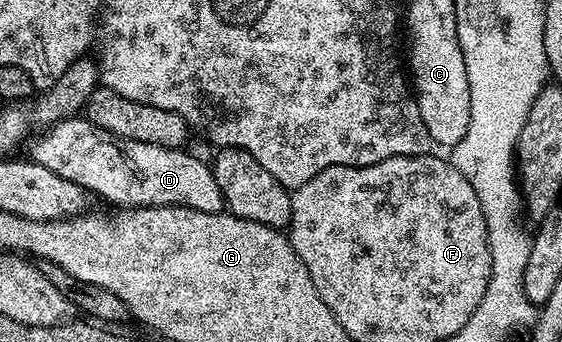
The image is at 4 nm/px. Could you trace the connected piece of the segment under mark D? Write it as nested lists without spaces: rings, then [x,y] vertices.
[[[85,117],[59,119],[41,132],[42,135],[32,145],[31,160],[44,169],[52,169],[56,177],[64,177],[64,181],[72,181],[80,185],[91,196],[99,195],[110,203],[118,203],[123,208],[132,207],[191,207],[204,213],[222,211],[224,204],[220,185],[216,185],[213,166],[194,155],[189,155],[186,149],[177,147],[161,147],[151,143],[132,141],[124,137],[116,137],[104,129],[100,129]]]

